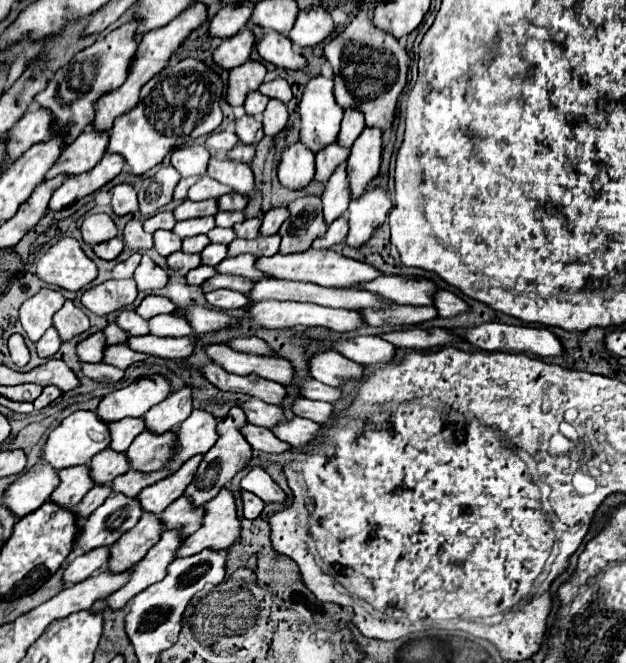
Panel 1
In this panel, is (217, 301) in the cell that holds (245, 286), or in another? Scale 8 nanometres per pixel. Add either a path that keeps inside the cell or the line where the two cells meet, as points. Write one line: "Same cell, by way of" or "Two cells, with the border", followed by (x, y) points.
Two cells, with the border (206, 294), (208, 294), (210, 291), (215, 291), (216, 289), (229, 289), (240, 293), (244, 293), (244, 295), (248, 296)

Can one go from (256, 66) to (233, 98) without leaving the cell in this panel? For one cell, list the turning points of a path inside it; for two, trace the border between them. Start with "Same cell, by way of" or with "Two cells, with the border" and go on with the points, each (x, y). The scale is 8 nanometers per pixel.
Same cell, by way of (235, 77)

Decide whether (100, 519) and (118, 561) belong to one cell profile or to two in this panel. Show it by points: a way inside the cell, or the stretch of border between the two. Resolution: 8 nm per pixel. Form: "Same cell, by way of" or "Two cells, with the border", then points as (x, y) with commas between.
Two cells, with the border (109, 547), (116, 543), (126, 531), (136, 526), (143, 512)

